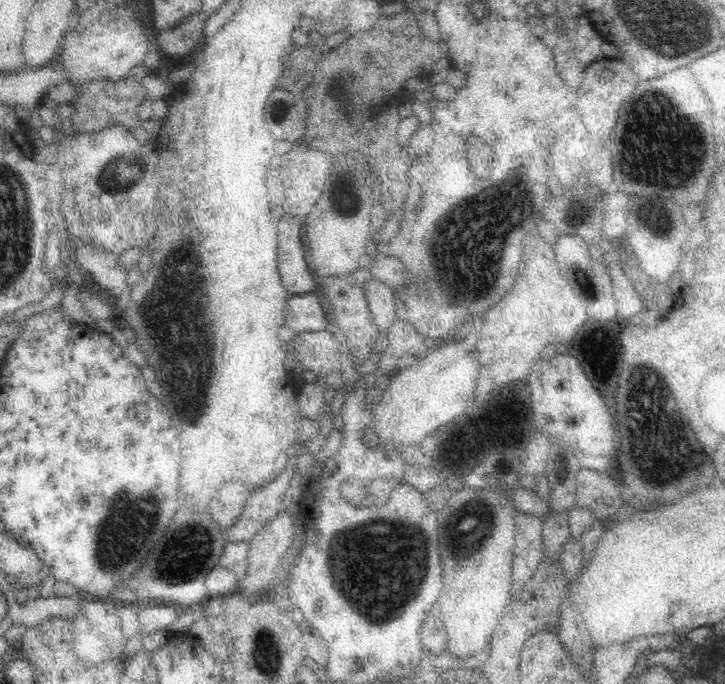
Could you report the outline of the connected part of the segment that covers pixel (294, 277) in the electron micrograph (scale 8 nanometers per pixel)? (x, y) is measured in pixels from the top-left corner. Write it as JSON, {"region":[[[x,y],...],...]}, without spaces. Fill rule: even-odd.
{"region":[[[284,216],[277,223],[278,272],[280,281],[292,295],[301,295],[315,290],[317,277],[310,272],[303,246],[304,218]]]}

